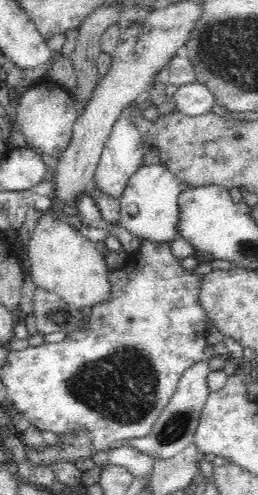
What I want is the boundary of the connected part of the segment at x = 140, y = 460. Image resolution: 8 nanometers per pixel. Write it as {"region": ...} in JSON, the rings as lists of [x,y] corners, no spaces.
{"region":[[[128,445],[119,446],[112,451],[102,450],[102,452],[92,454],[92,458],[96,464],[105,461],[107,464],[124,466],[135,478],[153,474],[154,458]]]}

